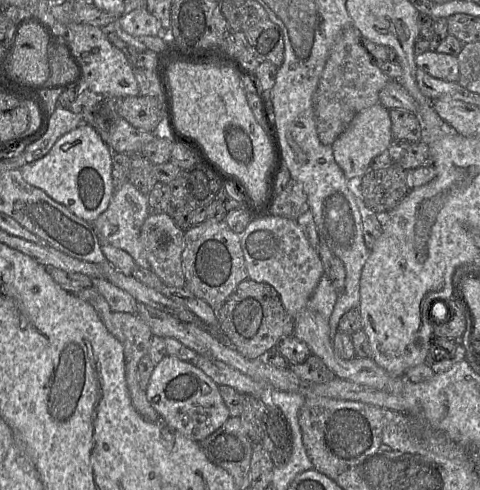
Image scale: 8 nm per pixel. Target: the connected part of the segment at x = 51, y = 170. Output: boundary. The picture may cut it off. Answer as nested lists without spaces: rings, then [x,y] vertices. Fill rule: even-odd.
[[[86,122],[62,135],[44,157],[20,169],[28,184],[43,190],[53,200],[91,224],[107,210],[114,195],[112,170],[111,148],[97,130]]]

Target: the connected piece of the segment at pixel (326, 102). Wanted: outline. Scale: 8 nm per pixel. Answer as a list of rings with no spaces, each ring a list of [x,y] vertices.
[[[353,24],[342,30],[330,50],[313,96],[317,134],[324,145],[332,146],[358,112],[379,103],[379,92],[391,81],[372,60],[361,38]]]

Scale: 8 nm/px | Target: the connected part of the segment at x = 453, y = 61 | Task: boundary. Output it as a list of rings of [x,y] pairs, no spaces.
[[[428,50],[415,56],[415,64],[434,78],[448,82],[458,81],[459,65],[456,56]]]

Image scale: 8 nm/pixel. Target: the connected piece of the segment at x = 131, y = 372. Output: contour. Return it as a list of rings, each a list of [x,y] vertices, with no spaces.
[[[94,287],[83,289],[77,292],[76,296],[88,302],[95,309],[108,331],[123,345],[126,383],[135,410],[145,420],[149,422],[158,422],[159,415],[151,406],[147,399],[146,391],[140,388],[138,381],[138,364],[140,360],[148,354],[153,337],[150,327],[137,314],[113,311],[106,299]]]

